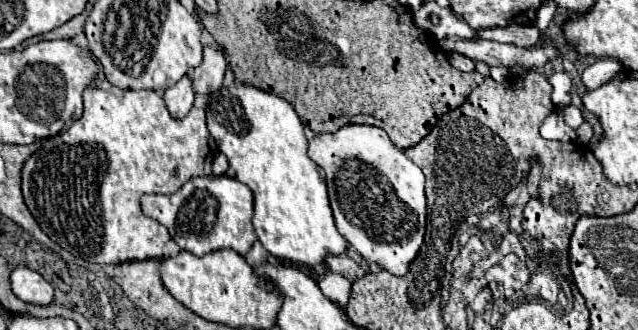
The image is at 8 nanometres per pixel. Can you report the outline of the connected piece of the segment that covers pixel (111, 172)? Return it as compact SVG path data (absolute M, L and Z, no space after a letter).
M106 79L92 81L82 97L84 115L68 131L44 139L42 147L24 163L22 193L26 207L54 243L84 261L106 265L162 257L170 233L142 213L140 197L144 193L174 193L188 179L212 173L218 147L206 127L204 109L194 105L184 119L174 119L156 91L120 89Z

